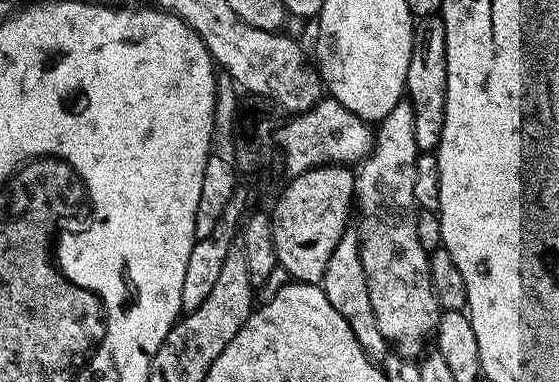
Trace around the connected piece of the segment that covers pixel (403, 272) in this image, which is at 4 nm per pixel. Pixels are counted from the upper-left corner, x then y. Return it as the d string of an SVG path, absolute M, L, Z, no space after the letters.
M401 101L393 105L391 112L379 120L374 136L375 145L370 155L362 160L355 177L361 265L365 265L369 302L373 304L373 313L377 317L377 326L381 328L381 333L385 333L394 354L418 360L428 350L429 340L434 336L435 327L439 324L441 308L431 280L429 252L421 245L421 241L417 241L417 204L413 193L413 181L417 179L415 163L421 153L417 149L417 140L413 138L413 109L410 103Z

